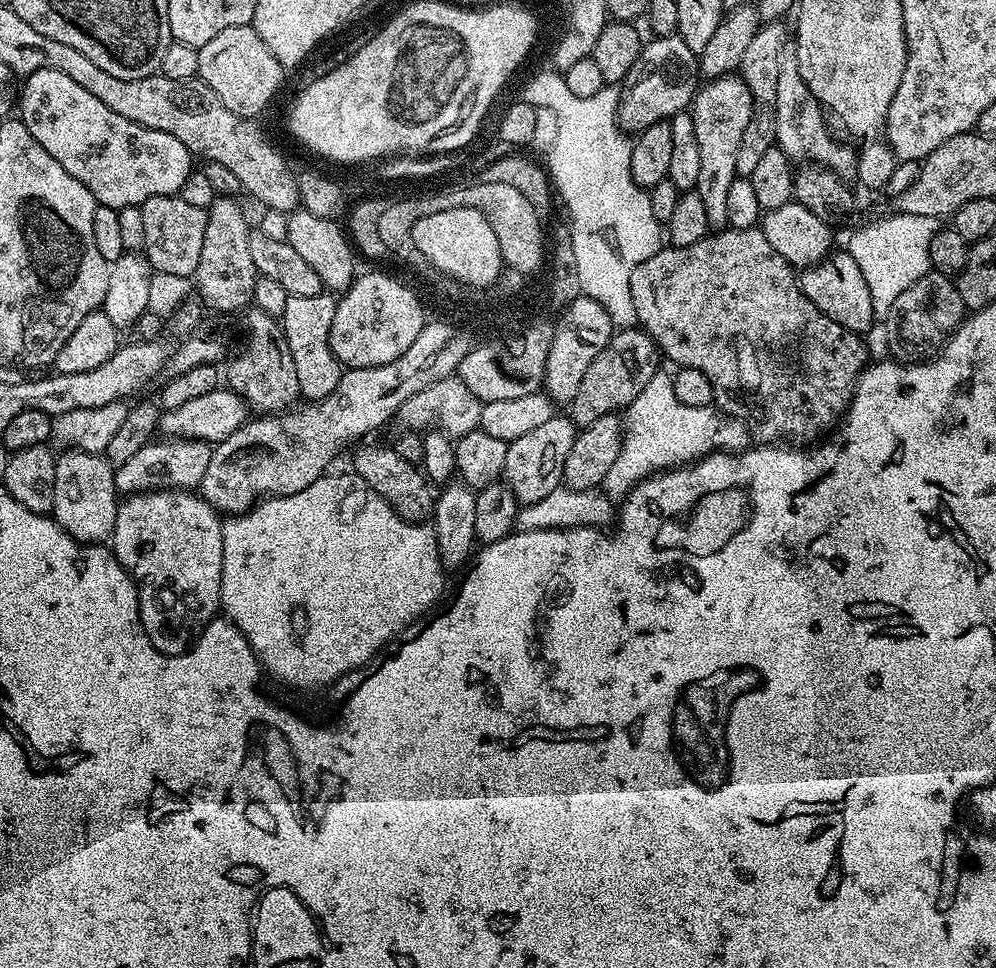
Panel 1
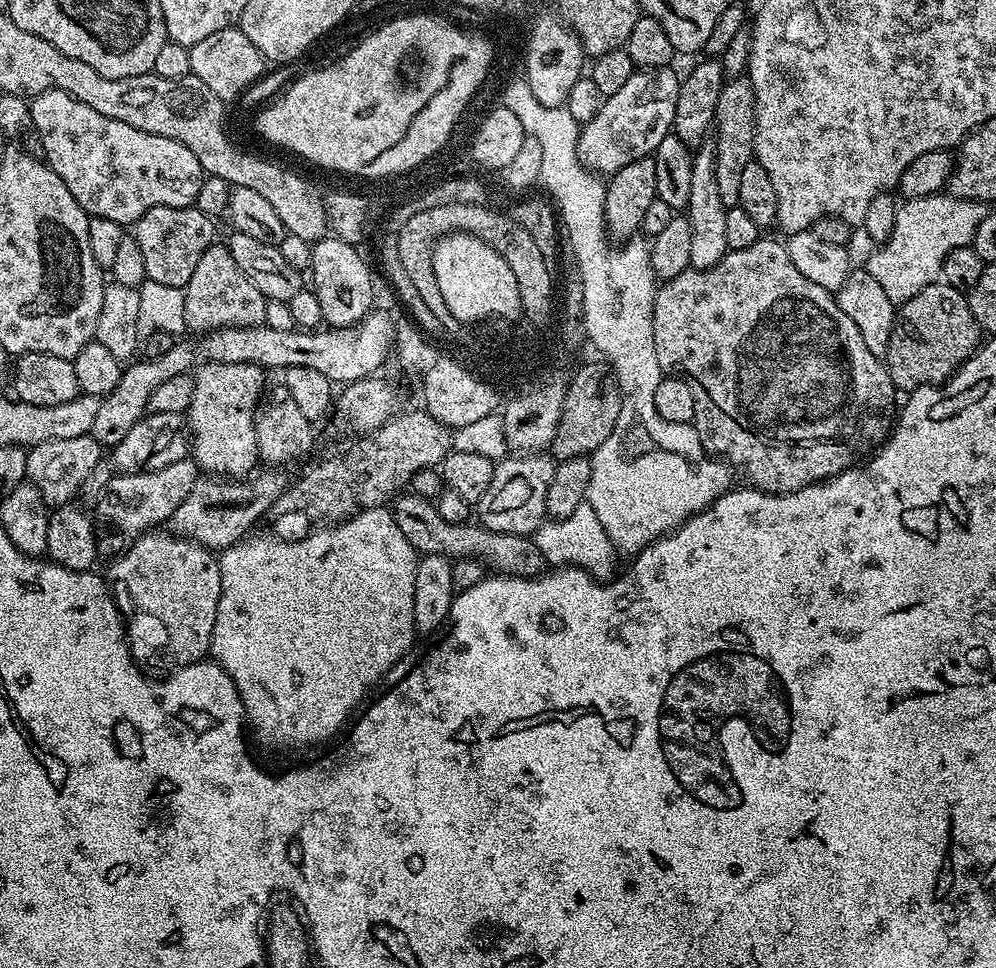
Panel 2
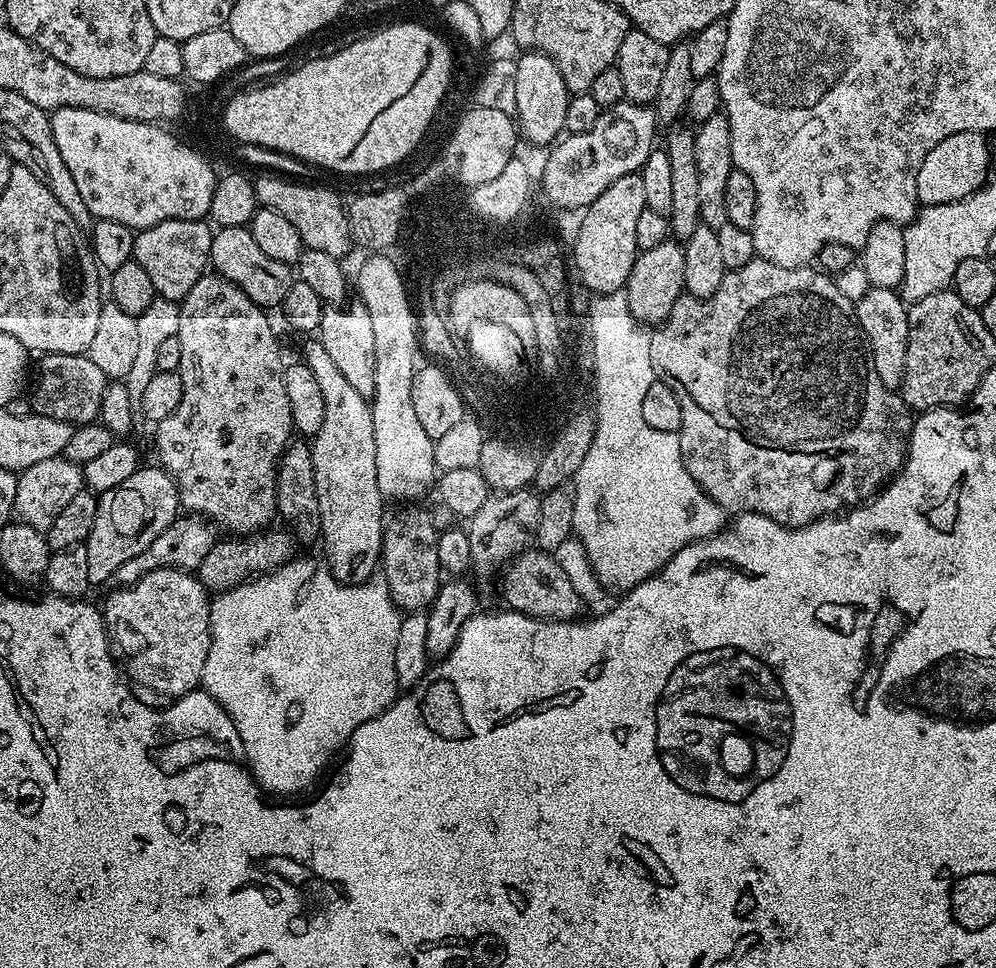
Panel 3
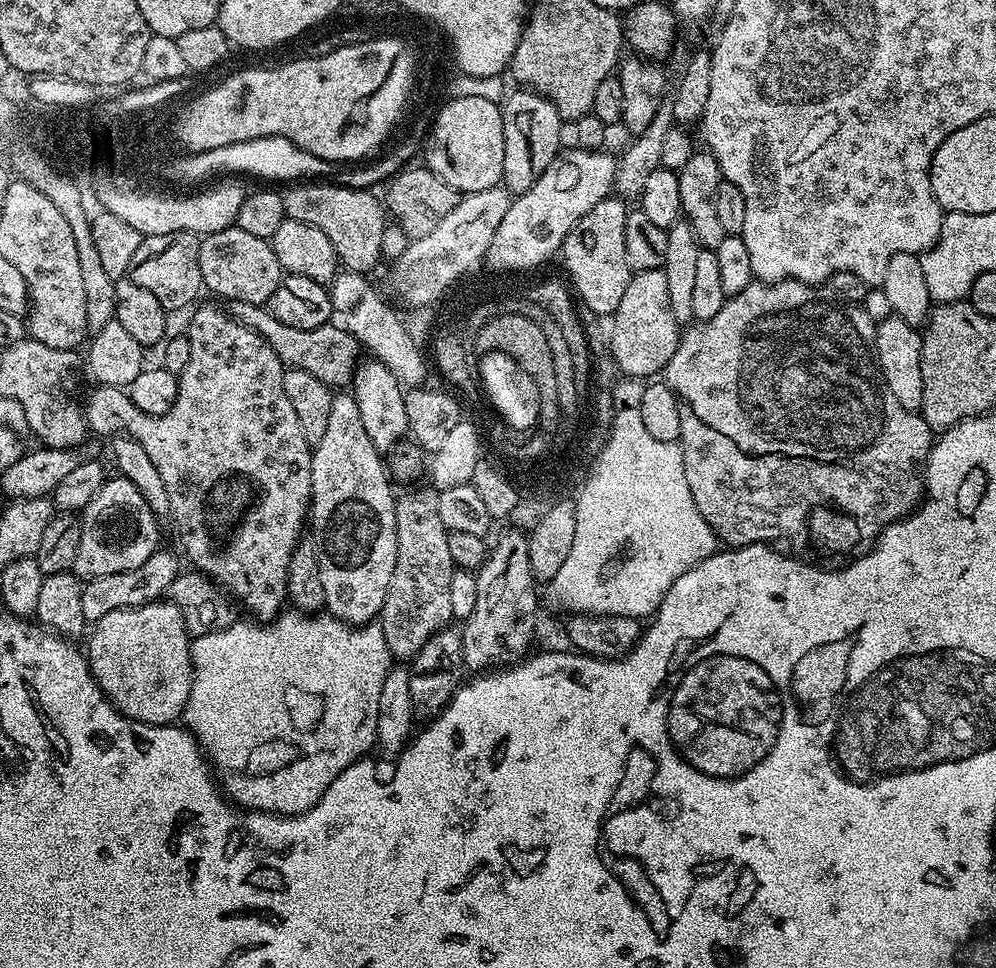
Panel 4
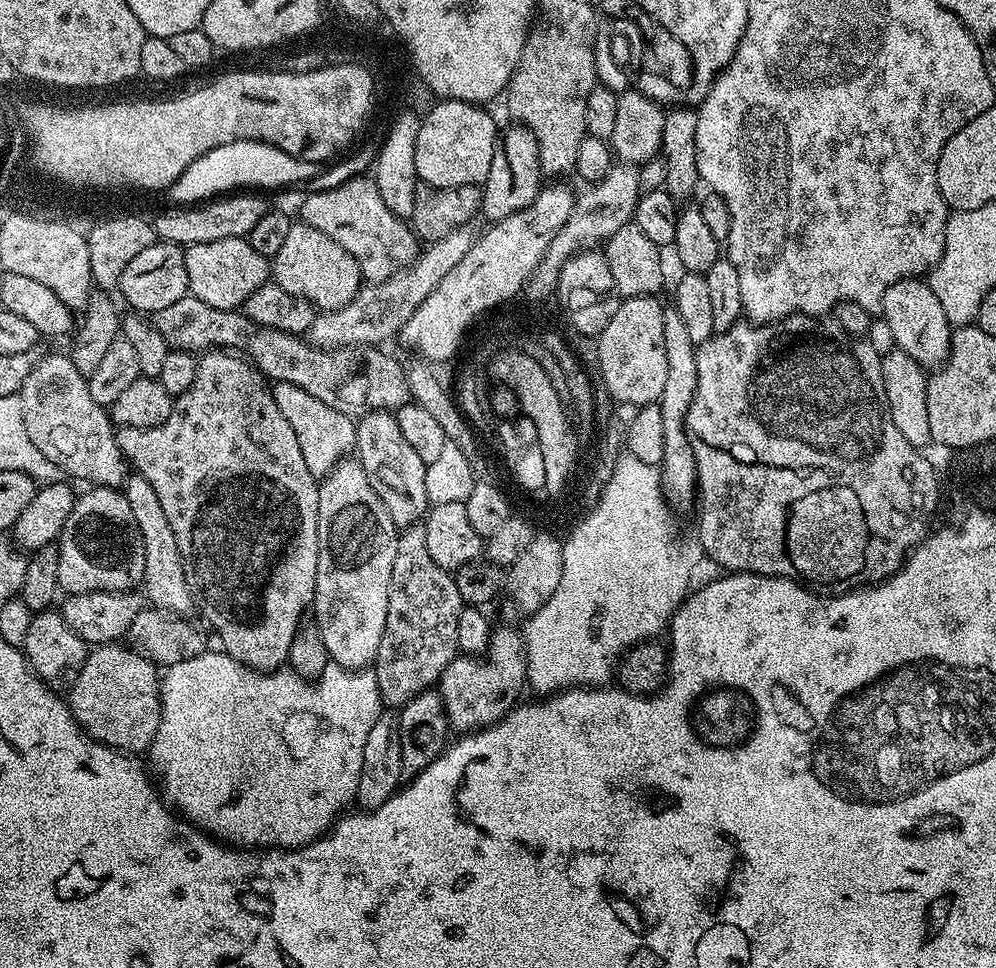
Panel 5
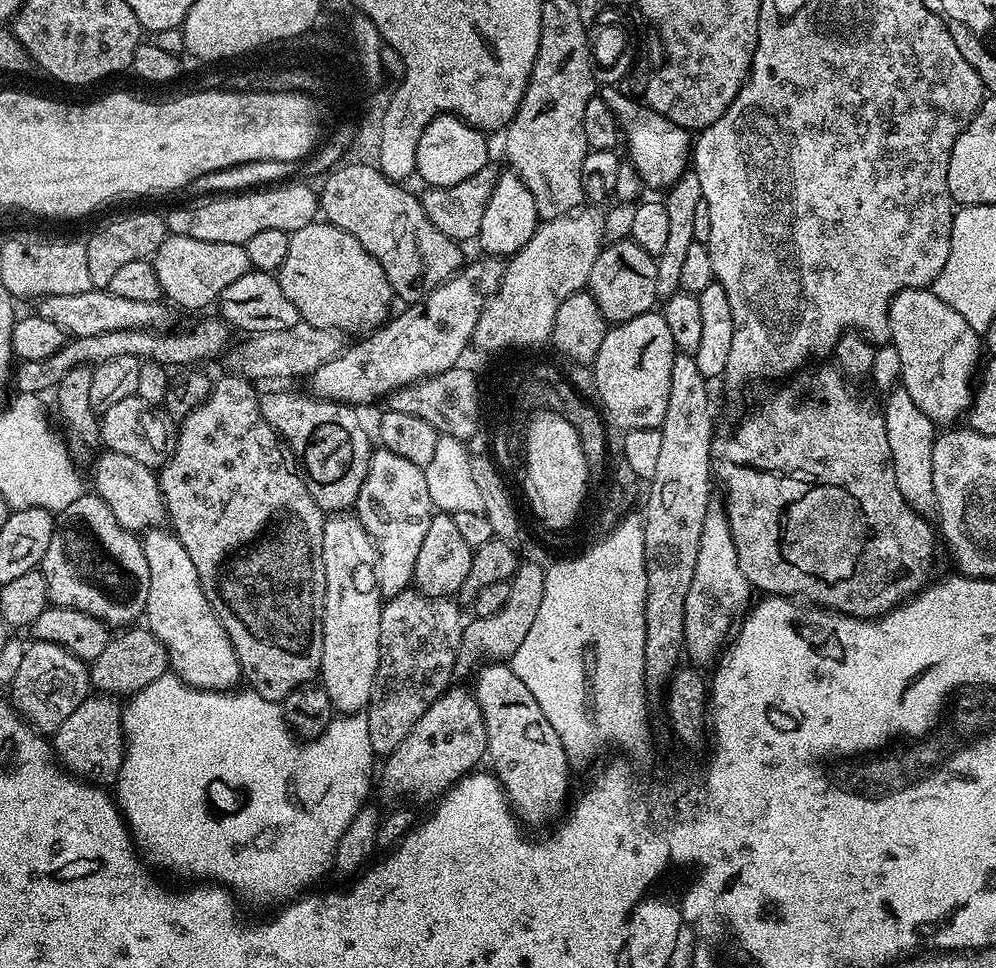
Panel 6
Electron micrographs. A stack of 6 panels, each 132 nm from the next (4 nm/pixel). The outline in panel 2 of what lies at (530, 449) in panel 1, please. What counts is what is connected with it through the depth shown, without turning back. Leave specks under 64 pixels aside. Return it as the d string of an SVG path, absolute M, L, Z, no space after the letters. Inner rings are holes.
M543 451L505 456L496 465L490 490L486 490L480 499L479 523L491 532L531 537L548 516L546 490L550 490L550 478L554 478L556 465L557 461Z

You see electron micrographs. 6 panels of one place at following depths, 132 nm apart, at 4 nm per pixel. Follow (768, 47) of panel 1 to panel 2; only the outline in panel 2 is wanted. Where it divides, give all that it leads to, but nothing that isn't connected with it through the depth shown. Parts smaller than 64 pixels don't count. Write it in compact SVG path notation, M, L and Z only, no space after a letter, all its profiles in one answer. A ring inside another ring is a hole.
M747 75L729 79L725 83L722 94L718 94L718 106L714 121L714 143L716 145L714 172L718 174L718 194L722 194L722 202L727 209L739 205L738 189L742 179L742 166L753 163L752 143L755 137L756 99L752 84L748 81Z

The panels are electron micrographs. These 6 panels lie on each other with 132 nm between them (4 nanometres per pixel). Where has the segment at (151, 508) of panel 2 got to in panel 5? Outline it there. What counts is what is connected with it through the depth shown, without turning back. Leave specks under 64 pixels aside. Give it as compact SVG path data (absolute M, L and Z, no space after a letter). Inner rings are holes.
M89 487L80 492L58 541L58 582L68 594L131 592L144 579L142 534L123 491Z

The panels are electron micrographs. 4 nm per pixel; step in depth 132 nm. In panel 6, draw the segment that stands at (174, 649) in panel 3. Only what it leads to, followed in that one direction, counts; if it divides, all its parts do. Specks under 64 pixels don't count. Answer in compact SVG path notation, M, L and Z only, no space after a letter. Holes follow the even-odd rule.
M90 694L78 710L58 726L50 743L57 761L69 773L87 778L97 786L111 785L120 772L126 751L121 701L107 694Z

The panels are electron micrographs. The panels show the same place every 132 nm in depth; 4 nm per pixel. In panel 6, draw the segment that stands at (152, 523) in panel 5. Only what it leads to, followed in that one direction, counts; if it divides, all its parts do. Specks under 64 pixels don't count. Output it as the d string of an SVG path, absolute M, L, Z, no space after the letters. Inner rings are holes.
M164 526L149 528L143 533L142 543L146 554L146 566L150 566L150 594L146 594L144 607L146 627L149 632L155 634L158 642L162 642L162 646L166 646L171 671L181 680L185 680L190 687L203 688L205 692L227 692L235 689L239 685L236 683L241 683L242 680L238 654L234 654L234 646L222 622L218 622L198 582L198 570L194 570L194 562L190 562L190 554L186 554L186 546L182 546L175 532Z

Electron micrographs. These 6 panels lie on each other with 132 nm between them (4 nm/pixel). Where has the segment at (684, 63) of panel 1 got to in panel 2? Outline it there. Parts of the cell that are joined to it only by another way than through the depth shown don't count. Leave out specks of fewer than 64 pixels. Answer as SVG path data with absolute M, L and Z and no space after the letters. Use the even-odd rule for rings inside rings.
M667 66L633 71L631 78L622 85L622 90L604 97L602 110L594 114L589 124L583 125L580 134L580 161L589 170L597 174L611 174L622 170L622 166L630 166L630 162L638 162L638 158L652 156L658 142L662 142L662 138L669 136L674 122L674 110L678 106L678 90L681 81L681 77L675 76L671 70L672 68Z

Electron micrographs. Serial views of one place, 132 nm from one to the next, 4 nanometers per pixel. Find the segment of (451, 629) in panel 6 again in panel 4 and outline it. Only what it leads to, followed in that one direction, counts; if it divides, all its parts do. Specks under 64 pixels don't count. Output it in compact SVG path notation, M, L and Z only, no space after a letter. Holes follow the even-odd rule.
M427 486L420 490L414 490L397 499L395 508L395 536L396 554L394 574L391 576L390 586L387 588L387 596L384 599L382 610L378 617L378 623L382 634L386 638L388 652L397 661L408 662L416 656L422 646L442 629L449 627L453 619L451 611L450 582L456 569L456 565L450 556L448 548L448 531L442 526L439 517L437 489Z

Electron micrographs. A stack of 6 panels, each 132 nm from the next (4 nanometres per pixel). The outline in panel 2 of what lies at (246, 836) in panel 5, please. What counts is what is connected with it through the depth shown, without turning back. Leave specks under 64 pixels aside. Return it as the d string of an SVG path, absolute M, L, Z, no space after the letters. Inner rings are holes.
M384 506L365 507L345 524L340 524L337 528L320 528L317 532L310 533L305 540L279 540L276 536L256 535L249 535L219 553L222 594L218 598L218 614L214 618L210 656L226 670L226 674L230 674L240 695L247 723L251 731L252 728L256 731L256 736L262 743L269 744L272 748L304 748L307 744L320 744L323 740L330 739L344 723L349 723L348 715L361 707L360 699L367 694L368 687L378 683L407 654L412 639L417 639L414 582L418 553L410 546L410 542L406 542L406 534L398 530L395 515L389 509L387 512Z

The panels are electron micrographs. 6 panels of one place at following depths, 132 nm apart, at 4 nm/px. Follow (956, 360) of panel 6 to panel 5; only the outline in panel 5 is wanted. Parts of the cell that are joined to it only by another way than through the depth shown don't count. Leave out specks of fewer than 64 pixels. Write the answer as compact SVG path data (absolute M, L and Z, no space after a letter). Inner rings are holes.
M923 279L900 280L890 286L890 290L886 290L884 295L882 318L890 322L896 347L910 354L910 358L924 365L925 369L935 369L948 357L954 328L948 323L946 310L942 310L934 290L930 290L930 286Z

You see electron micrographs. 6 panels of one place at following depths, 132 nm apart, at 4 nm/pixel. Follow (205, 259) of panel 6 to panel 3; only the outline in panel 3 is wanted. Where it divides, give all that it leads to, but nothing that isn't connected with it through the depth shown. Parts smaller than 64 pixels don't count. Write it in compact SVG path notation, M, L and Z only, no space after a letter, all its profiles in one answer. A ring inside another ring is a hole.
M216 228L212 233L210 246L210 264L215 275L234 282L255 304L265 310L279 309L286 298L286 290L294 283L294 272L289 265L278 262L278 258L269 258L254 242L251 231L242 228Z

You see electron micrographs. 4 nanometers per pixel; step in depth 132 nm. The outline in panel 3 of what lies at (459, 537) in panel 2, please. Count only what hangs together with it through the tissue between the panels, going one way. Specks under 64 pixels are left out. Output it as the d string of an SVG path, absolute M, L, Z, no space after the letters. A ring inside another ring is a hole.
M525 550L520 552L514 559L508 561L502 575L504 575L504 600L508 603L505 605L509 609L522 612L527 616L536 616L539 620L575 620L585 611L585 604L574 592L566 571L562 570L555 555L547 551Z

